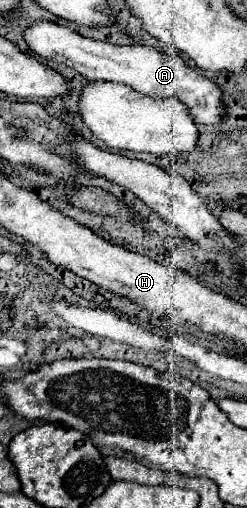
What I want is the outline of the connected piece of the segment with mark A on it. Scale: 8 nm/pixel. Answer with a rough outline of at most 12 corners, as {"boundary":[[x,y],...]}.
{"boundary":[[48,19],[24,31],[46,61],[88,81],[178,97],[220,125],[222,91],[180,55],[94,41]]}

